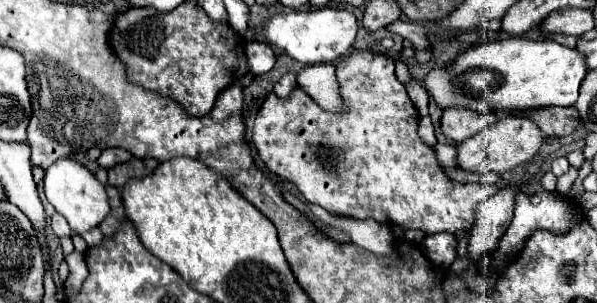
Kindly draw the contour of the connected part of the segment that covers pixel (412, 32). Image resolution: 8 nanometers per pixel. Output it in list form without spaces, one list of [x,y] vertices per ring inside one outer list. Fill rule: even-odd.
[[[392,22],[392,24],[388,24],[388,30],[394,32],[394,34],[400,34],[406,40],[410,40],[416,50],[432,49],[430,42],[427,42],[429,41],[427,32],[424,26],[420,26],[420,24],[414,24],[414,22]]]

